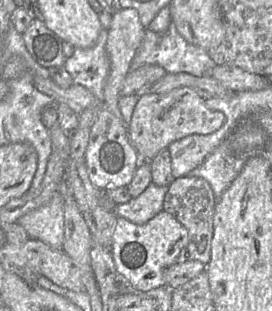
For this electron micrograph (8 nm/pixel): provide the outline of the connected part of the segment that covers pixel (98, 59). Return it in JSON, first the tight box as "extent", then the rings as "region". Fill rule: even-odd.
{"extent":[63,28,110,104],"region":[[[102,28],[94,46],[85,49],[75,48],[73,54],[70,57],[67,57],[63,66],[72,77],[73,83],[86,87],[101,101],[101,104],[104,80],[110,70],[110,61],[105,48],[106,40],[107,31]]]}

